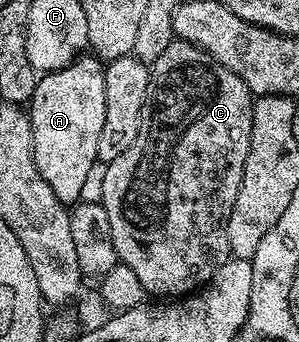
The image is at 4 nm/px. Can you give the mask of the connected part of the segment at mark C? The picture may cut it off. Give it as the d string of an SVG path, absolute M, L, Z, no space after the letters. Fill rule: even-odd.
M175 38L173 43L156 57L150 67L150 84L144 101L144 109L140 117L140 133L136 133L136 141L116 157L116 161L106 164L104 173L104 193L102 204L108 213L108 225L112 229L112 245L118 254L118 261L128 265L136 277L140 277L140 285L154 297L185 297L201 288L213 279L216 269L232 258L226 232L226 218L230 216L232 205L236 201L236 193L240 189L240 181L244 177L244 161L248 157L248 145L252 137L252 109L255 96L250 94L248 85L236 73L224 69L206 51L196 45L185 43Z

